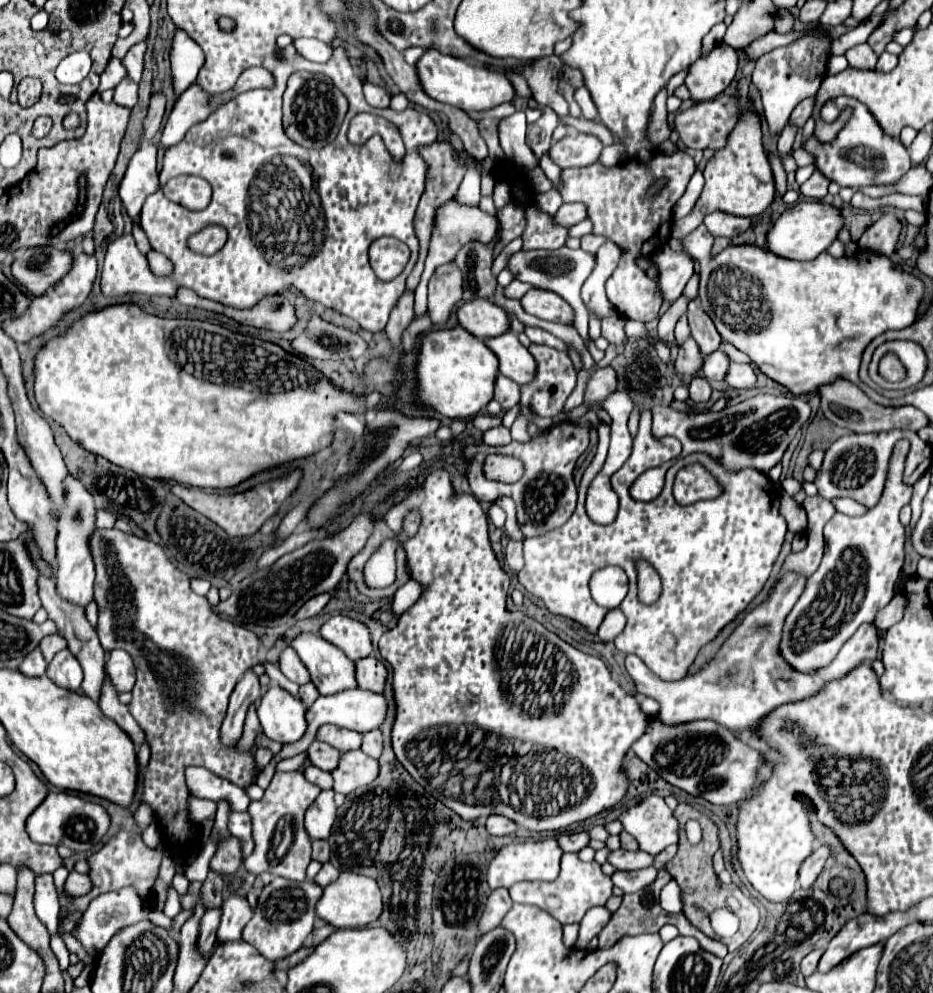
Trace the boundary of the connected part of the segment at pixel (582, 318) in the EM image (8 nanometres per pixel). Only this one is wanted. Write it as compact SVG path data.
M561 246L557 250L529 250L529 252L515 252L509 262L507 262L507 268L513 272L513 276L521 282L529 282L533 284L535 288L545 288L545 290L553 290L557 292L563 300L567 300L575 314L577 314L577 322L575 322L575 328L577 332L581 334L583 342L587 344L589 340L589 334L587 334L587 322L589 322L589 314L579 298L579 290L583 286L583 282L589 278L589 274L593 272L597 264L597 256L595 254L589 254L585 252L583 248L577 248L577 250L571 250L567 246Z

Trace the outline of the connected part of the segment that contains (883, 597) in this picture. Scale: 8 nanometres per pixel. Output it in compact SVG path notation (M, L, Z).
M909 442L895 446L889 484L881 502L873 506L865 516L851 518L837 512L825 526L825 556L819 570L807 580L805 592L787 616L787 624L781 638L781 656L793 668L811 674L813 670L827 666L851 634L865 622L873 622L877 612L885 608L899 580L905 562L907 532L899 522L899 510L911 502L913 486L901 480L905 454Z

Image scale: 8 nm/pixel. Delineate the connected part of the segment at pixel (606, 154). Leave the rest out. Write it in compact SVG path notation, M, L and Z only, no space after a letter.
M615 142L613 146L603 148L603 152L601 152L601 156L599 156L599 162L601 162L603 166L615 166L615 164L619 162L621 152L625 154L625 150L621 150L621 144L619 144L619 142Z

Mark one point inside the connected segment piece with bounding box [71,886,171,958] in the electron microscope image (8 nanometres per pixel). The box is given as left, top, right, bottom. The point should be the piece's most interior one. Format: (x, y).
(107, 913)

